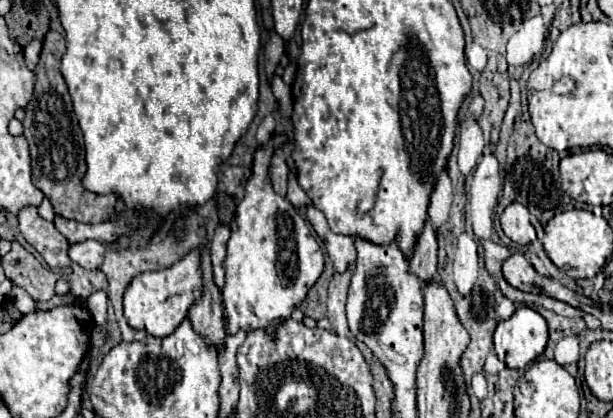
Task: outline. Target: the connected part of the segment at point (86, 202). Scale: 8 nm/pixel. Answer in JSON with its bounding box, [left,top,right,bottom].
[24,31,116,223]

